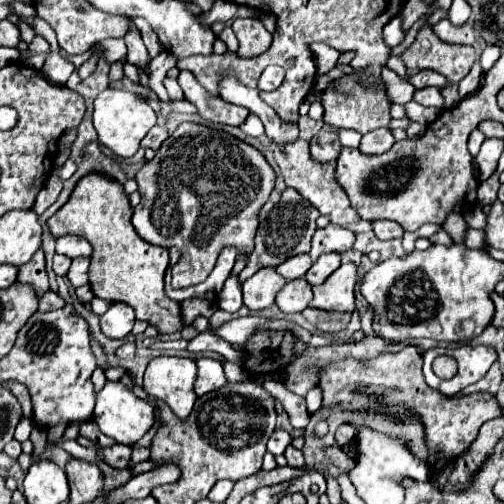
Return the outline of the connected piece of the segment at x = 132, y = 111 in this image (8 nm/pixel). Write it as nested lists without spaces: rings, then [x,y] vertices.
[[[106,89],[94,101],[94,127],[98,131],[98,139],[118,157],[132,157],[140,149],[140,141],[154,125],[156,125],[156,111],[130,91]]]

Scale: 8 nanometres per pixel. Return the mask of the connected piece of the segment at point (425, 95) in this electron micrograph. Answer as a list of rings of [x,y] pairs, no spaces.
[[[424,87],[414,93],[414,101],[430,107],[444,107],[444,97],[440,95],[440,87]]]

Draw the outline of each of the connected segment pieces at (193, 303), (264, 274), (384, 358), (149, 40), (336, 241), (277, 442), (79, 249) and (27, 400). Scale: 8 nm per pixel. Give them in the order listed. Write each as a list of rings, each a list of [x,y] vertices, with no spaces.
[[[186,299],[186,301],[180,303],[180,307],[182,307],[180,315],[182,315],[182,323],[184,325],[190,325],[198,315],[210,317],[218,309],[216,305],[204,301],[204,299]]]
[[[264,267],[256,271],[250,279],[242,283],[244,291],[244,305],[252,311],[266,309],[274,305],[274,297],[286,285],[286,279],[276,273],[272,267]]]
[[[406,345],[398,353],[380,353],[372,361],[336,361],[322,373],[318,385],[322,387],[322,403],[338,403],[342,411],[380,411],[398,413],[410,409],[424,421],[426,439],[430,447],[430,465],[438,473],[452,457],[458,457],[476,439],[482,423],[498,417],[500,405],[490,393],[472,393],[464,397],[446,397],[426,385],[422,375],[422,357],[414,345]]]
[[[132,18],[134,24],[140,29],[143,42],[147,48],[147,51],[151,58],[158,56],[160,53],[164,51],[164,48],[159,42],[159,39],[156,33],[150,29],[150,25],[145,19],[142,18]]]
[[[328,225],[324,229],[316,229],[314,237],[312,237],[312,249],[310,249],[310,257],[316,261],[322,253],[344,253],[348,249],[352,249],[356,241],[356,235],[344,227],[338,225]]]
[[[276,429],[274,433],[272,433],[272,437],[270,437],[270,441],[268,441],[268,451],[272,453],[272,455],[284,455],[284,451],[286,451],[286,447],[290,445],[290,441],[292,441],[292,437],[288,435],[288,431],[284,431],[284,429]]]
[[[62,235],[62,237],[56,239],[56,253],[68,255],[70,259],[90,257],[92,245],[80,235]]]
[[[7,381],[7,388],[10,389],[12,394],[20,402],[23,414],[27,418],[32,418],[32,403],[28,389],[25,385],[15,381]]]

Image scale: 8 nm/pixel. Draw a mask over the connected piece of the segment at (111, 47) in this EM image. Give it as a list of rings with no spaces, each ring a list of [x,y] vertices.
[[[106,39],[106,41],[102,41],[102,45],[106,47],[106,61],[108,63],[114,63],[114,61],[118,61],[118,59],[122,59],[124,55],[126,55],[126,43],[124,43],[124,39]]]

